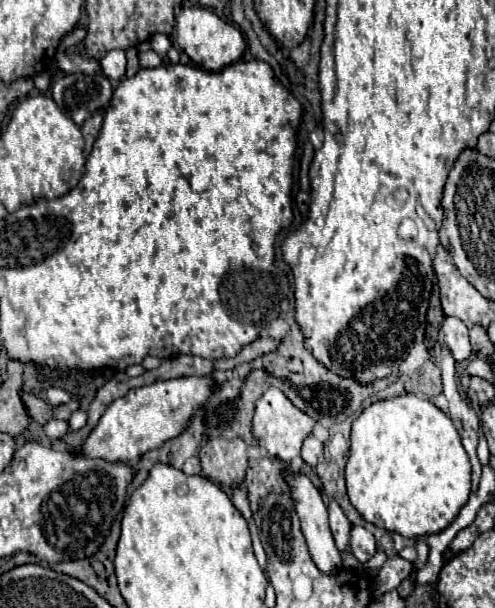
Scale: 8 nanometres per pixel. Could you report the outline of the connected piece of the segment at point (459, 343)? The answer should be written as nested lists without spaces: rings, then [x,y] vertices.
[[[445,317],[445,321],[441,323],[439,343],[451,351],[455,361],[465,361],[471,355],[469,329],[463,321],[459,321],[455,317]]]

